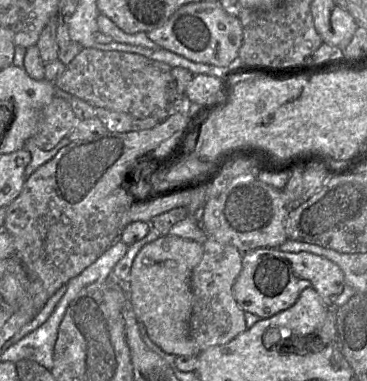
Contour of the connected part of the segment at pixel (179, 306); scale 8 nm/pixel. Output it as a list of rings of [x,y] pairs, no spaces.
[[[160,236],[146,244],[136,255],[127,282],[127,295],[137,320],[142,323],[149,338],[163,351],[174,356],[198,356],[201,350],[190,336],[190,317],[193,308],[191,275],[203,256],[200,242],[177,236]]]

